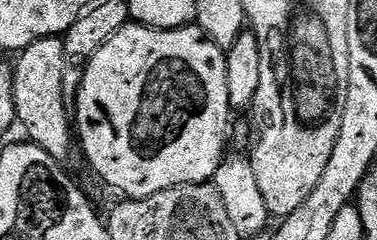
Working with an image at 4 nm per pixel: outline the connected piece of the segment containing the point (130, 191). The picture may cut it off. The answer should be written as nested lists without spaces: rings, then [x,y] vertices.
[[[128,25],[123,27],[87,62],[83,68],[83,80],[79,86],[79,96],[73,100],[73,123],[77,128],[77,143],[83,146],[83,155],[91,162],[91,167],[111,187],[116,187],[127,199],[153,197],[165,189],[190,183],[210,183],[215,178],[217,169],[223,164],[227,147],[227,126],[231,123],[233,108],[229,101],[229,81],[225,77],[227,56],[224,48],[219,47],[198,25],[178,27],[172,31],[158,31],[152,27]]]

